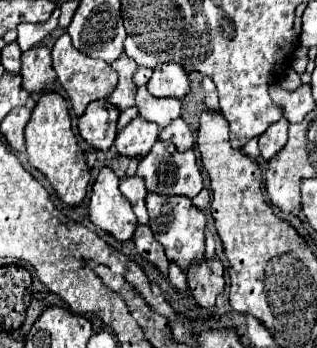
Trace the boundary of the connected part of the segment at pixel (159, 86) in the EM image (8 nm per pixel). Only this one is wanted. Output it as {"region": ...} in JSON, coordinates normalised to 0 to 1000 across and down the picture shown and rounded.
{"region":[[[511,181],[479,198],[467,261],[486,279],[555,279],[574,284],[599,261],[593,210],[555,181]]]}

